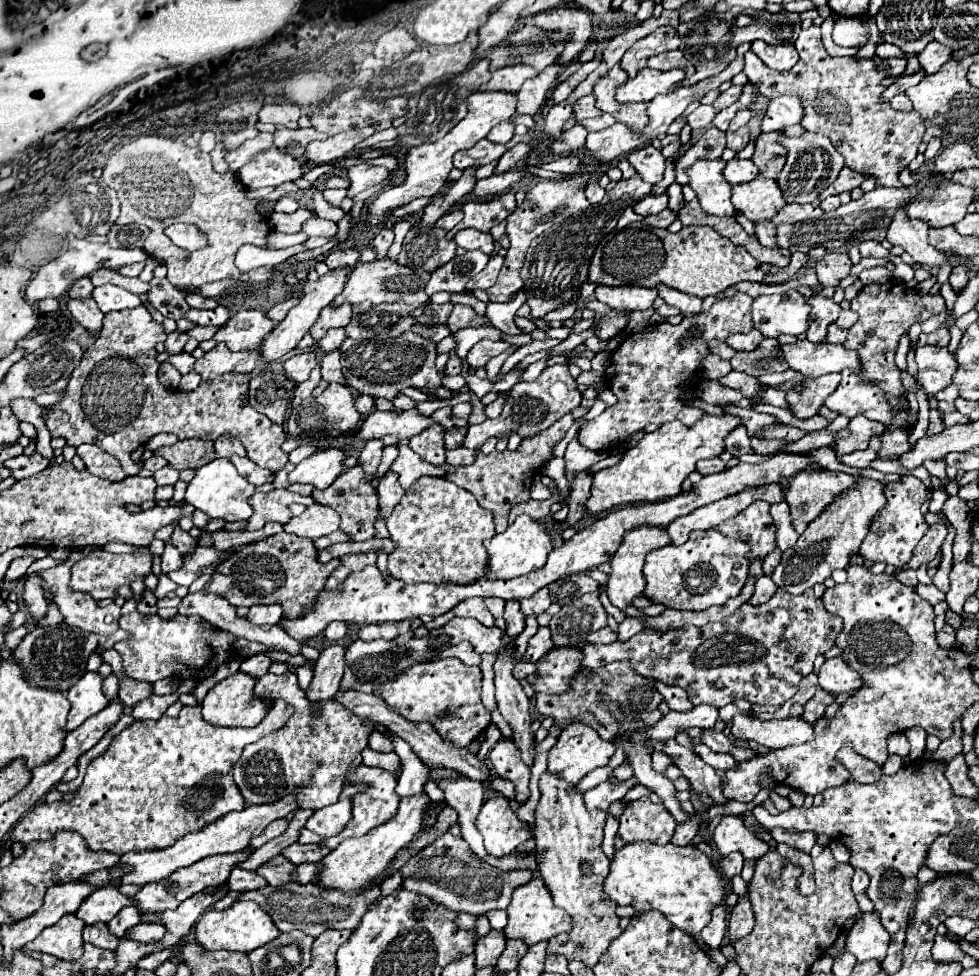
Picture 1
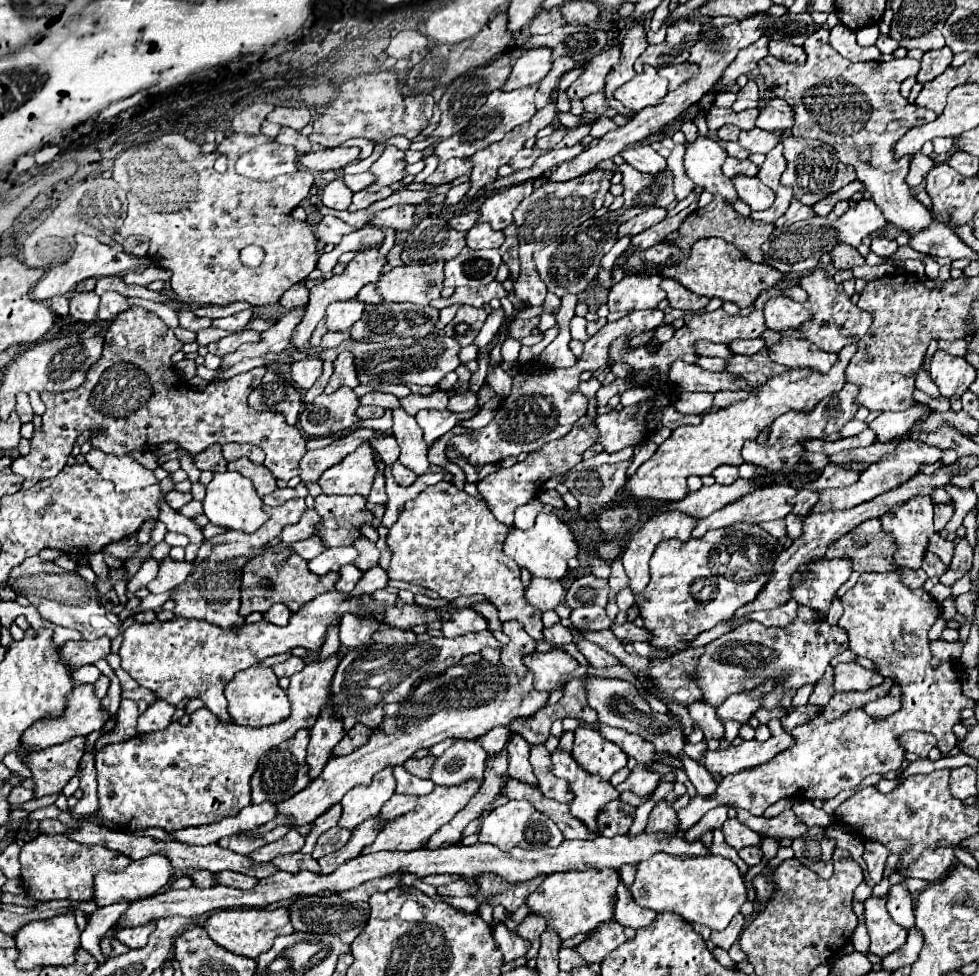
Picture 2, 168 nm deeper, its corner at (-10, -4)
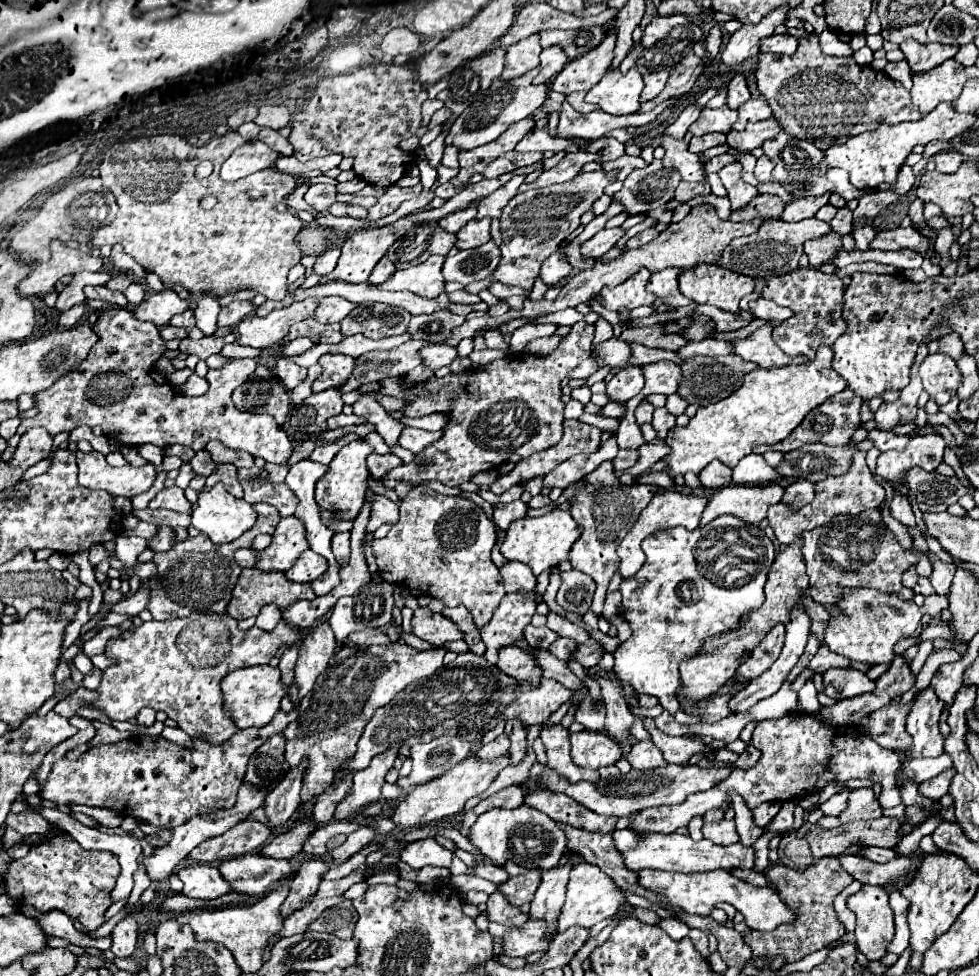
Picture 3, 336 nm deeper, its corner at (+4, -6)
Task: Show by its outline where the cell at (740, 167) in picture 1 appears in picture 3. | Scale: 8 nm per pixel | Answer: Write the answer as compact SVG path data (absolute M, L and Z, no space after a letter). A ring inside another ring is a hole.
M719 155L719 157L713 157L713 159L709 159L707 163L705 163L705 171L707 173L717 173L717 171L721 171L725 165L729 165L729 163L733 163L735 161L735 157L731 157L731 155Z

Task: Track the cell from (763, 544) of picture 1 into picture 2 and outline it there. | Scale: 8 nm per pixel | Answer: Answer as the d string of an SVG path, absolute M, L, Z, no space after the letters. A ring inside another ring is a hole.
M785 519L767 521L767 523L761 523L761 527L763 527L765 531L769 531L771 535L777 535L777 539L781 539L781 537L787 533L787 529L785 529Z

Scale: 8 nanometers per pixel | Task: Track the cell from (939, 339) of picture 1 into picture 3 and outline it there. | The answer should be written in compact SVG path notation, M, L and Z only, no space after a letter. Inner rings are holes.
M949 333L949 335L945 335L945 337L937 339L937 341L929 341L927 349L929 349L929 353L945 353L951 359L957 361L961 357L961 353L963 353L963 343L961 343L957 333Z

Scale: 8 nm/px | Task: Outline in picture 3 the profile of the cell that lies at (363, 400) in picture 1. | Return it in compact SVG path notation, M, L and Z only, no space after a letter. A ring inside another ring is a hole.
M339 413L335 417L331 417L327 421L329 429L337 429L337 427L349 427L349 425L359 425L359 423L365 423L363 417L357 417L355 413L353 415L345 415L345 413Z

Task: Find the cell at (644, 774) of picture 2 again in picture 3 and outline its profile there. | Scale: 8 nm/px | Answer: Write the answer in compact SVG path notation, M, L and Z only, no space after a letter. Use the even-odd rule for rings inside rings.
M637 741L627 753L627 761L631 763L631 769L657 769L667 765L653 741Z

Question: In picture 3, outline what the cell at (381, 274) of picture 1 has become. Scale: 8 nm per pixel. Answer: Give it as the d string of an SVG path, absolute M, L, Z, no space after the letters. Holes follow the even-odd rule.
M431 255L425 263L409 267L405 271L395 271L385 283L373 285L373 287L381 287L387 291L407 289L419 297L433 299L443 293L443 275L441 275L443 261L445 261L445 257Z

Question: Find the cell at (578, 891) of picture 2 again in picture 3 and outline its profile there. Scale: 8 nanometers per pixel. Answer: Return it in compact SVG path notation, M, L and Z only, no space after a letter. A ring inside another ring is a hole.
M577 863L573 865L573 873L569 877L569 885L567 885L567 901L561 909L559 921L557 921L557 931L569 929L573 925L579 927L593 927L595 923L599 923L601 919L613 917L619 909L619 905L623 905L625 899L619 893L619 889L615 887L613 879L609 875L605 875L597 865L591 863Z

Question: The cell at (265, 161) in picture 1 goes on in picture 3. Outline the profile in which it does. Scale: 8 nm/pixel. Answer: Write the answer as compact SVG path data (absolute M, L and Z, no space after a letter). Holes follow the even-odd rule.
M249 141L243 147L235 149L231 157L221 165L223 173L219 173L225 181L243 179L251 173L257 173L261 169L269 169L279 159L279 153L267 147L261 141Z

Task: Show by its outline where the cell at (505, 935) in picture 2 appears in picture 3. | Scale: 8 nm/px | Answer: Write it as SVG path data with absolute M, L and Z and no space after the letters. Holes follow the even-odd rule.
M531 919L523 929L497 925L497 923L489 925L489 933L503 941L501 955L507 955L507 957L525 957L527 953L547 949L553 937L545 935L545 931L547 931L547 925L543 921L531 921Z

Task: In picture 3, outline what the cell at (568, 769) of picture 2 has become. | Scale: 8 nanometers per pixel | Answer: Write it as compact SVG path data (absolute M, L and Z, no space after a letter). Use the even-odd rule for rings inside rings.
M559 723L557 725L545 725L543 731L541 731L541 741L547 749L547 765L549 769L561 773L561 777L565 777L567 781L571 783L577 783L577 781L589 781L589 783L597 783L599 781L599 773L597 771L587 771L587 769L581 769L577 767L573 761L571 761L571 755L569 755L569 731L563 729Z

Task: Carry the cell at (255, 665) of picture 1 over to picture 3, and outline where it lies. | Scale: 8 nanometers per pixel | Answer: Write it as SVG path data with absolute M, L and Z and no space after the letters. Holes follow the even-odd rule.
M297 647L285 649L285 653L281 655L281 661L279 661L279 671L281 671L281 681L287 687L293 685L293 667L295 667L295 661L297 661Z

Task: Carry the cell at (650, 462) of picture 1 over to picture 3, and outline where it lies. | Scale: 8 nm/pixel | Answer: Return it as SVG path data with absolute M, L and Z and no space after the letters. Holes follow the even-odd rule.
M821 347L817 349L817 357L805 365L753 369L745 377L743 387L733 395L701 407L685 427L675 425L669 431L665 445L671 449L671 453L661 459L667 463L665 473L669 473L669 477L685 475L689 471L699 473L715 459L733 469L739 459L753 451L753 447L783 441L811 409L845 389L845 381L833 371L831 361L831 347Z

